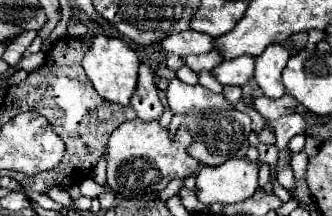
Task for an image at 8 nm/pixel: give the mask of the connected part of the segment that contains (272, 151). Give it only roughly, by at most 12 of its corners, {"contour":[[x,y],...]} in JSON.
{"contour":[[260,143],[260,163],[276,167],[278,147]]}

